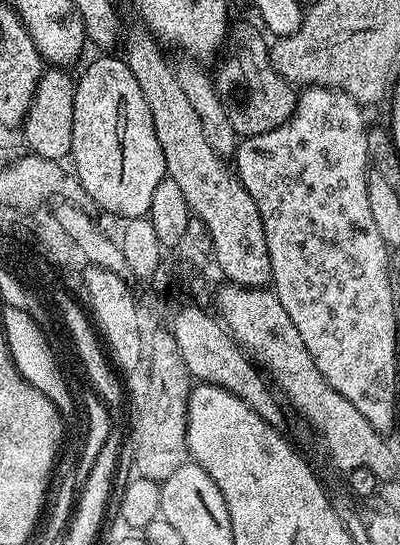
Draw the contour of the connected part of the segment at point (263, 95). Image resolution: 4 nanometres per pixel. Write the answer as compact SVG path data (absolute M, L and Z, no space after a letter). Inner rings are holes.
M238 24L235 28L233 25L221 53L222 61L219 62L218 69L213 69L212 72L214 89L224 106L224 114L228 114L228 122L232 122L242 138L284 126L298 105L299 93L295 85L289 84L275 70L274 63L270 60L271 45L267 37L259 32L250 24Z

